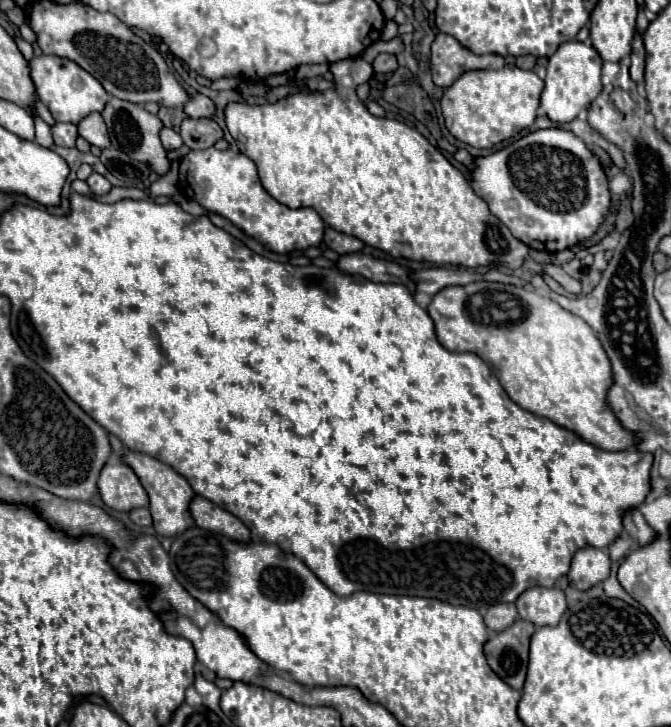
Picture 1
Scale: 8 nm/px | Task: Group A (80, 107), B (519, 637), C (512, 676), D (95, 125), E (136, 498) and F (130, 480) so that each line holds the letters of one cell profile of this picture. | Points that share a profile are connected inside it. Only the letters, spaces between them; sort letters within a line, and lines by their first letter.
A
B C
D
E F

